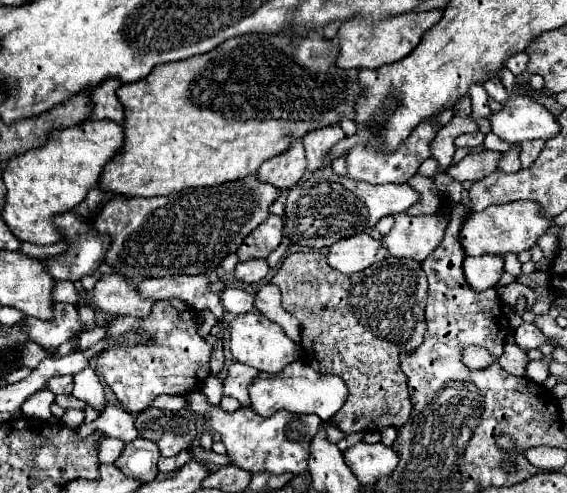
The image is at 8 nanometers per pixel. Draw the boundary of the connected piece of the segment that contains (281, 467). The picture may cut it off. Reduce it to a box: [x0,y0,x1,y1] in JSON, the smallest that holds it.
[187,393,321,475]

